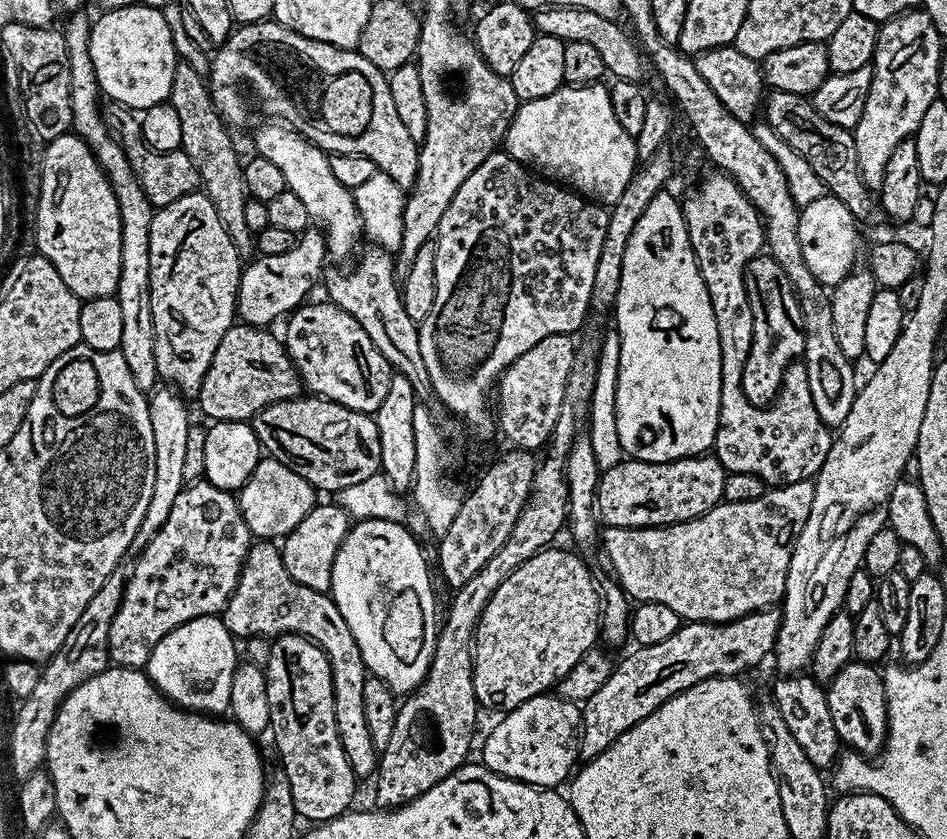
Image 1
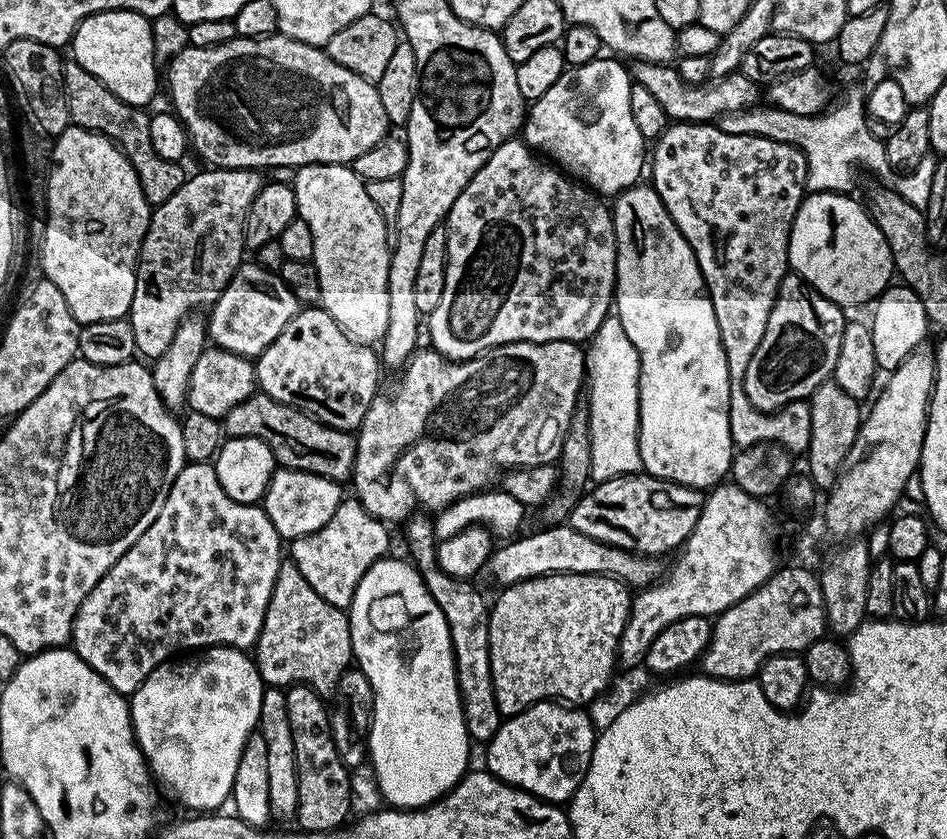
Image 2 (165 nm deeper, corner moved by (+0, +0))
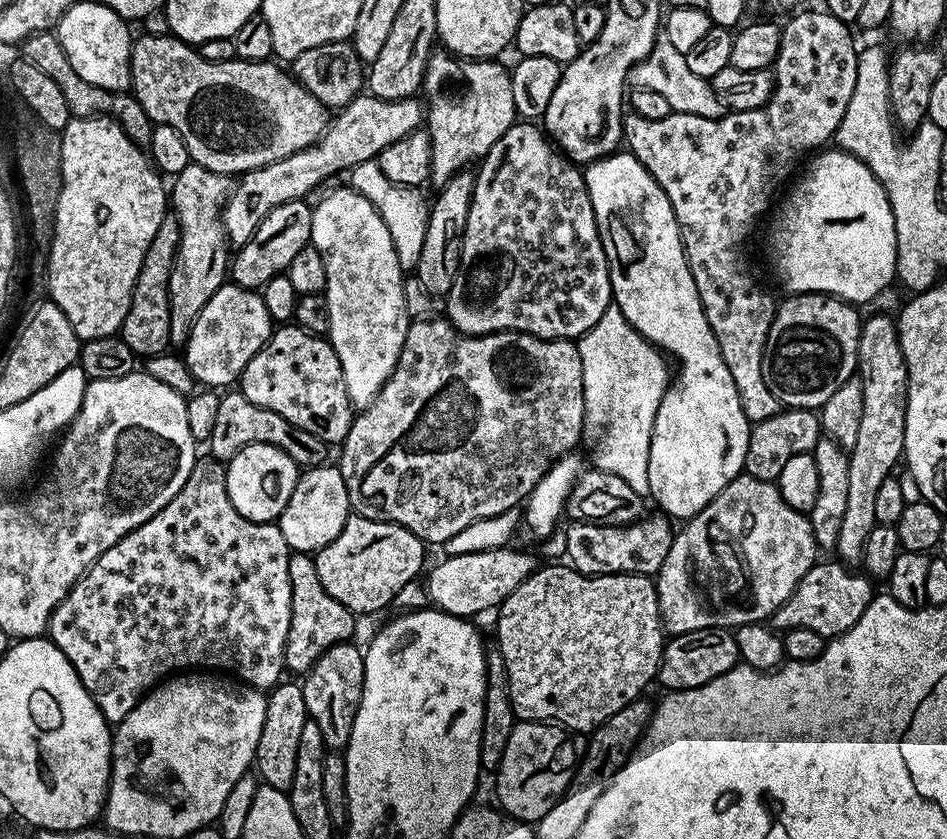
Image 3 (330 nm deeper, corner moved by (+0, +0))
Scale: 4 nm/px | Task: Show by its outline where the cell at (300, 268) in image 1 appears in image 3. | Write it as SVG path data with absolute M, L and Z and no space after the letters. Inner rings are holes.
M226 282L216 291L214 298L202 306L202 314L198 314L190 338L182 345L182 359L197 385L224 390L239 381L250 358L258 354L273 331L274 321L266 310L261 293Z

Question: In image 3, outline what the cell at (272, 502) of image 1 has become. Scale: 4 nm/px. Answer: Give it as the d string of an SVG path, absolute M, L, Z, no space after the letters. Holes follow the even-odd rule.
M321 466L301 471L294 486L294 494L290 494L286 510L282 510L278 523L282 530L282 538L286 538L292 552L315 554L330 542L334 542L334 538L342 534L342 526L346 526L350 515L346 482L339 467L328 467Z

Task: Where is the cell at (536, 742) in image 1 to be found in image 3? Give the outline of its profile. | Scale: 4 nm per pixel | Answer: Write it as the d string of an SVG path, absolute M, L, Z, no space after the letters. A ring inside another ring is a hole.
M520 722L517 723L516 729L510 734L510 742L506 742L506 754L502 754L502 762L500 767L496 769L494 773L494 779L496 779L496 796L500 799L499 807L503 809L505 813L511 819L519 820L521 822L535 822L543 818L546 814L546 810L550 810L550 806L554 806L554 802L558 802L558 798L568 789L568 784L572 780L572 773L576 770L578 763L578 744L574 741L573 733L569 732L567 728L555 723L555 722Z

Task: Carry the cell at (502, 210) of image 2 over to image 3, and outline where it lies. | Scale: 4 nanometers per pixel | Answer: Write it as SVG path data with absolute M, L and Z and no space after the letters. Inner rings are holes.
M517 122L513 124L498 142L494 142L492 149L479 161L474 179L474 194L470 202L470 214L464 231L464 241L460 247L460 269L456 271L454 286L448 292L447 319L451 320L452 326L465 336L489 336L492 332L527 332L530 336L538 336L541 340L571 340L585 336L602 318L602 314L613 303L612 283L608 273L608 259L604 253L604 247L598 234L598 226L594 218L594 206L590 202L588 187L584 181L584 173L567 155L561 154L550 143L549 137L532 122Z

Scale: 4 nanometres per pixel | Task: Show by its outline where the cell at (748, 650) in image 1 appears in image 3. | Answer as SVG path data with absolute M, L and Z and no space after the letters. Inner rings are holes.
M817 562L812 565L802 582L798 582L794 594L790 594L788 601L771 616L773 629L805 628L814 630L814 634L831 638L841 636L850 630L850 626L854 626L854 622L858 622L858 618L862 618L874 595L873 581L863 571L853 570L840 562L835 563Z

